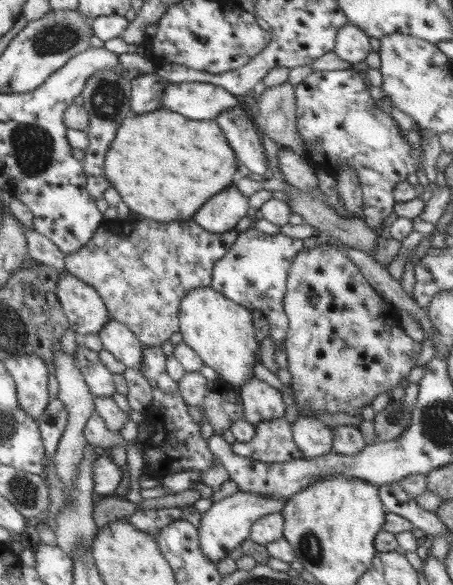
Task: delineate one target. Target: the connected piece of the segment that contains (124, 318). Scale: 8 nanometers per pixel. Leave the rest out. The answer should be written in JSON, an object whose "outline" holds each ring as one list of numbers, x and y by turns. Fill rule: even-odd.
{"outline":[[131,217,125,220,118,218,104,220,89,242,77,252,64,255,64,261,69,273,95,288,105,303,111,319,126,324,143,346,161,346,166,340,170,340,175,332,180,332,178,317,180,300,192,288,210,286,212,268,227,254,238,232,234,228,221,234,207,232,192,218,169,222,145,218,141,222,137,220,139,219]]}

